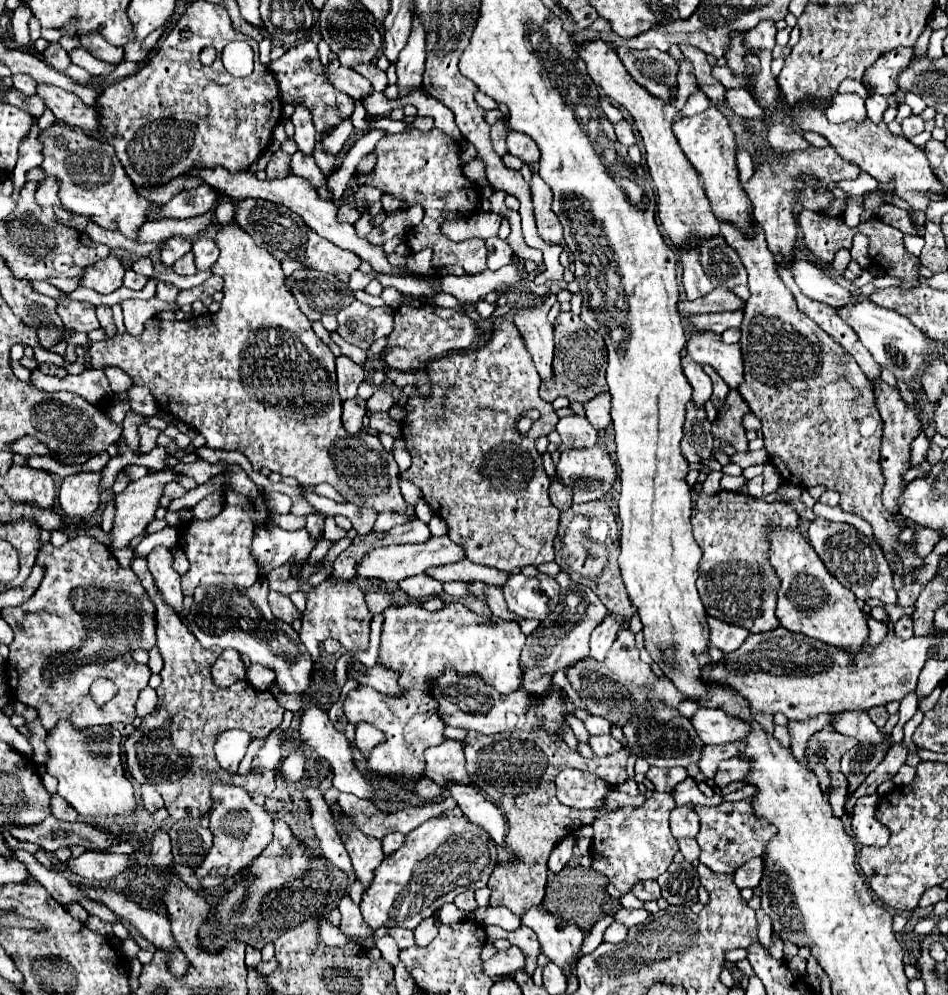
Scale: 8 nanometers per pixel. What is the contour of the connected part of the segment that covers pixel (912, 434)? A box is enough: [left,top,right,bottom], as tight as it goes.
[874,382,922,516]

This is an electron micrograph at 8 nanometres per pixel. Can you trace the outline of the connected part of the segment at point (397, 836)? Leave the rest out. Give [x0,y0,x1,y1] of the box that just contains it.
[382,832,406,854]

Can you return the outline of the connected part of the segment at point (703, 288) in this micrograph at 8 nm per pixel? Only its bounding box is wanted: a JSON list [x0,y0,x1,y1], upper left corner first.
[682,250,714,300]

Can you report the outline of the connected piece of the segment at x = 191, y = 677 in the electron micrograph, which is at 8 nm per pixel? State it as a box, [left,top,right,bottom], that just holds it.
[124,556,284,820]

